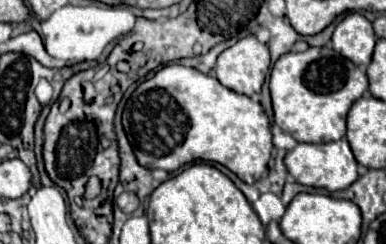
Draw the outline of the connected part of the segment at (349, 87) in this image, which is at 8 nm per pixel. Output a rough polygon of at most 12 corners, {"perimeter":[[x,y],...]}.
{"perimeter":[[330,47],[270,73],[274,123],[300,143],[346,135],[366,73]]}

